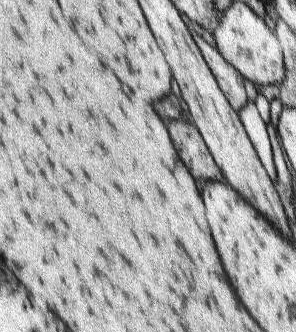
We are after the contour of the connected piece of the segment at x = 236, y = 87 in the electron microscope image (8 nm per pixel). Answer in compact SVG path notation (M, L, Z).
M192 31L193 40L199 47L205 62L211 69L219 88L225 94L225 98L233 107L235 112L246 108L247 96L245 96L245 88L243 88L243 76L238 67L235 67L229 60L221 53L218 47L211 46L209 42L205 41L203 36Z

